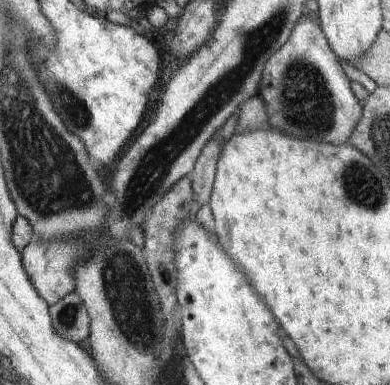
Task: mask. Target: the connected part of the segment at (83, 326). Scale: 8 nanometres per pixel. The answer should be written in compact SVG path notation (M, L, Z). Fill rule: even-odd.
M75 292L61 298L55 306L49 307L53 330L75 344L87 340L89 336L89 315L83 301Z

